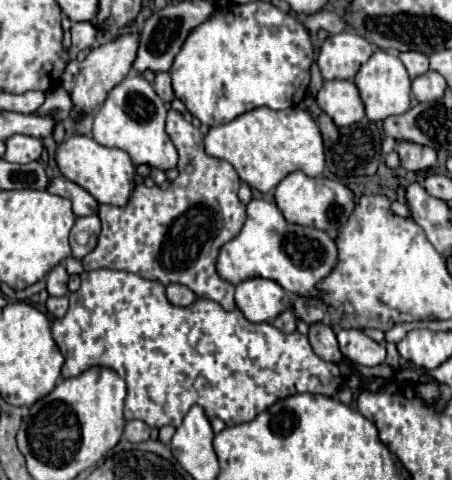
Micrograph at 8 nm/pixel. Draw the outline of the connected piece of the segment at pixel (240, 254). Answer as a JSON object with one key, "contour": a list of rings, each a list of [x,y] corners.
{"contour":[[[252,199],[246,205],[246,211],[248,219],[240,235],[220,249],[218,255],[220,277],[224,277],[234,285],[252,277],[264,277],[280,283],[288,293],[322,301],[324,291],[318,289],[318,283],[336,269],[338,263],[336,241],[324,231],[288,223],[272,201]]]}

